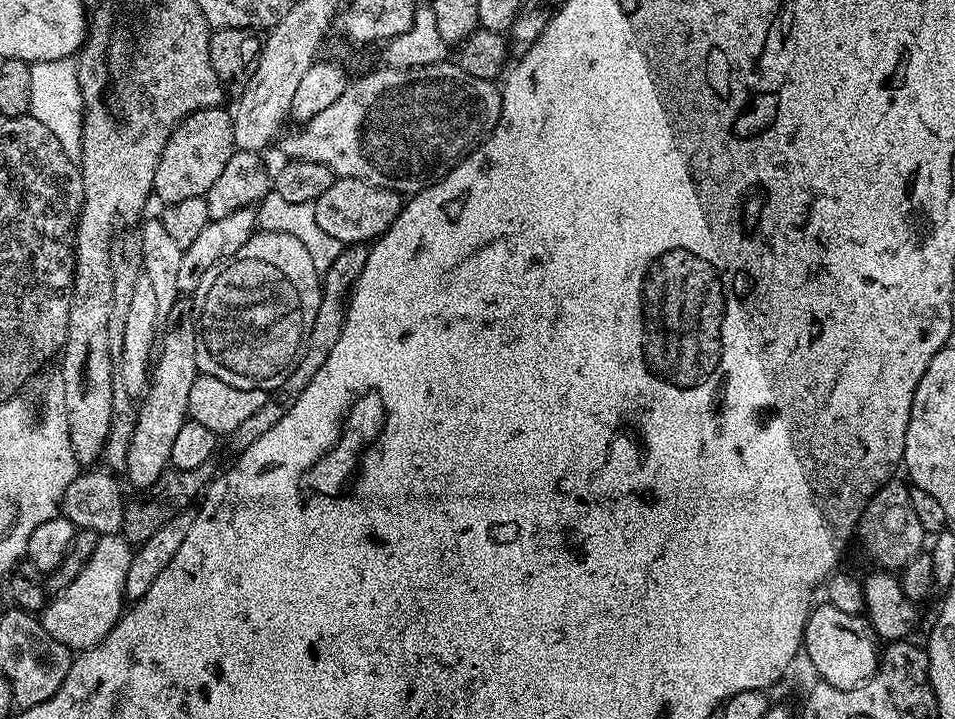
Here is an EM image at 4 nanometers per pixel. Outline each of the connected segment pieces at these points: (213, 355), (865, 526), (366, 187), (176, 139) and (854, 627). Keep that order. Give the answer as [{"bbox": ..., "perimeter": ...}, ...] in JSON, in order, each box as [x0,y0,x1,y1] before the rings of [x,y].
[{"bbox":[191,232,322,390],"perimeter":[[[261,232],[250,237],[246,246],[238,250],[238,254],[227,257],[219,267],[206,270],[202,282],[194,290],[191,297],[192,307],[196,310],[196,345],[198,346],[198,366],[200,372],[205,376],[213,376],[222,382],[230,382],[230,386],[238,386],[242,390],[254,390],[262,388],[274,390],[288,375],[291,368],[296,365],[301,352],[304,351],[304,343],[310,334],[310,326],[314,326],[314,318],[318,314],[318,302],[320,301],[320,285],[322,283],[322,273],[314,266],[314,261],[310,259],[310,254],[298,238],[294,238],[285,232]]]},{"bbox":[858,480,926,570],"perimeter":[[[889,480],[872,495],[872,500],[860,515],[858,525],[858,544],[860,540],[865,554],[884,570],[899,570],[913,556],[921,555],[923,548],[920,547],[926,539],[922,522],[918,522],[918,514],[914,514],[914,502],[910,502],[912,488],[901,480]]]},{"bbox":[312,176,401,246],"perimeter":[[[345,176],[337,178],[330,190],[326,190],[326,194],[322,194],[322,198],[318,198],[312,205],[314,218],[318,218],[318,226],[322,226],[322,230],[326,230],[326,234],[330,234],[330,238],[334,238],[342,246],[375,241],[396,221],[401,207],[401,193]]]},{"bbox":[152,107,234,205],"perimeter":[[[223,107],[200,108],[177,124],[162,150],[158,170],[154,174],[152,191],[161,205],[182,202],[185,198],[205,196],[222,174],[234,151],[232,118]]]},{"bbox":[802,602,878,688],"perimeter":[[[820,602],[808,615],[802,652],[805,657],[808,655],[813,670],[823,683],[839,688],[856,688],[876,673],[878,637],[873,625],[863,615],[846,614],[835,606]]]}]

